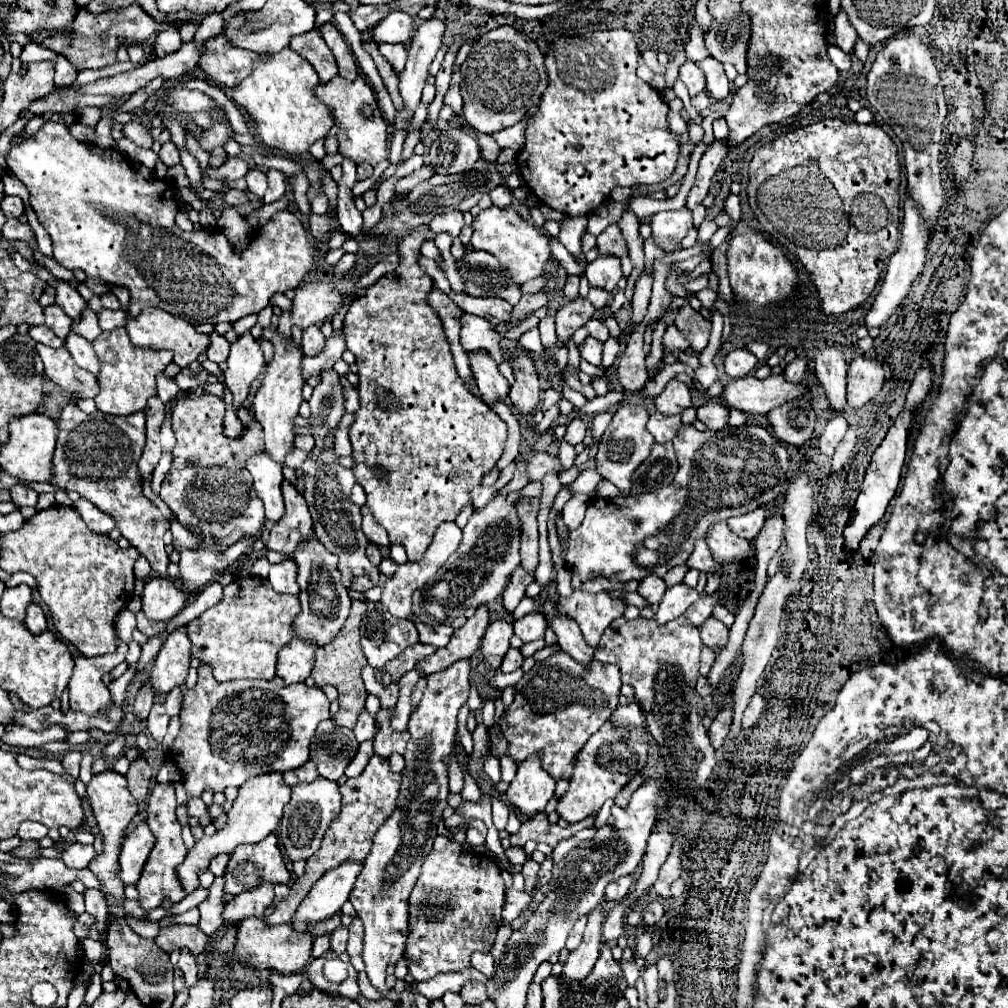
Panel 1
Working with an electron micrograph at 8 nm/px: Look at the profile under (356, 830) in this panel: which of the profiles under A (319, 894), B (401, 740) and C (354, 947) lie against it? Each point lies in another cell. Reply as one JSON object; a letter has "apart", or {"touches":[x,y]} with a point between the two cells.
{"A":{"touches":[319,879]},"B":{"touches":[381,755]},"C":"apart"}

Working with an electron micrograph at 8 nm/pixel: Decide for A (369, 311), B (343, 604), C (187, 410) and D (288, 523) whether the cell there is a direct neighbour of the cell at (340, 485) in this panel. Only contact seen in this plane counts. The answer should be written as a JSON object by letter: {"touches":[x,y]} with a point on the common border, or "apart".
{"A":{"touches":[353,475]},"B":{"touches":[335,555]},"C":"apart","D":{"touches":[309,510]}}

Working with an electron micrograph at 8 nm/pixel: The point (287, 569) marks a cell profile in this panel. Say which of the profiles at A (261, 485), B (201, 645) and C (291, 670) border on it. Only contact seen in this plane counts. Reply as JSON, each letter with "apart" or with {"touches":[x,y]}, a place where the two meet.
{"A":"apart","B":{"touches":[277,591]},"C":"apart"}

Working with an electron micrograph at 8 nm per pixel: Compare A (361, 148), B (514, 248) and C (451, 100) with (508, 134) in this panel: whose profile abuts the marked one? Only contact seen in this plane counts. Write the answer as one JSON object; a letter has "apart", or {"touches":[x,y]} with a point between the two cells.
{"A":"apart","B":"apart","C":"apart"}

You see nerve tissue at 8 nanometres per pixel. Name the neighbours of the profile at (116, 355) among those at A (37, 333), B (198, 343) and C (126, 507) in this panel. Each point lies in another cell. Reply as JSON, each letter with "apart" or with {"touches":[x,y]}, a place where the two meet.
{"A":"apart","B":{"touches":[147,347]},"C":{"touches":[119,415]}}

